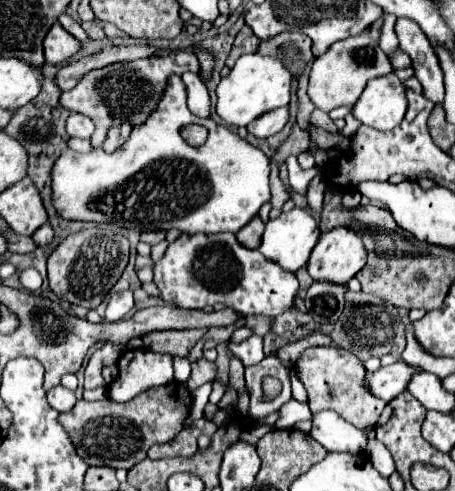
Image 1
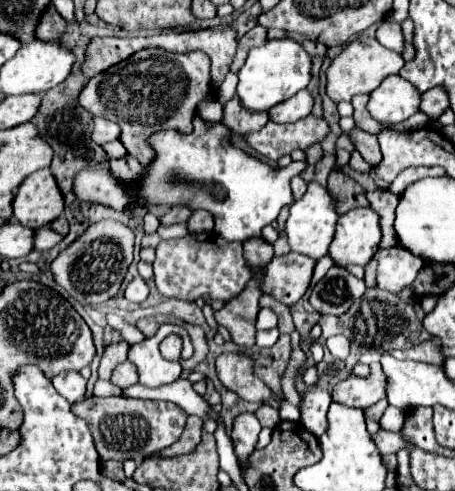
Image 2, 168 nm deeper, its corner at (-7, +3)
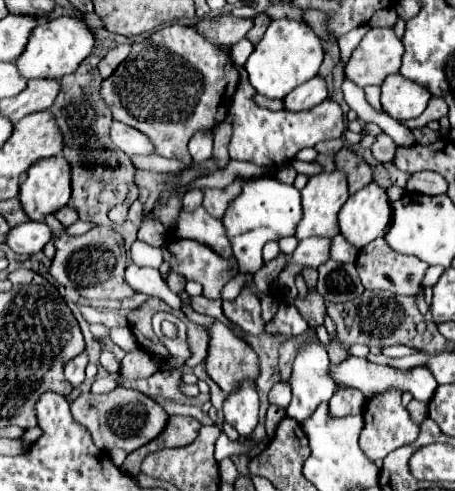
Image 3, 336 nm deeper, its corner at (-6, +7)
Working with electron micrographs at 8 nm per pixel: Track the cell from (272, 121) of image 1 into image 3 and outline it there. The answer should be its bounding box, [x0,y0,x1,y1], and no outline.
[283,75,329,111]

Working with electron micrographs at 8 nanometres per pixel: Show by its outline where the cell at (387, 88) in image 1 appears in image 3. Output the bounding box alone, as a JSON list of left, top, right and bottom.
[381,73,431,121]

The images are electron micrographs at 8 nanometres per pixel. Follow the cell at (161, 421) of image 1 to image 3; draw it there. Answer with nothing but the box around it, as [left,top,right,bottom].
[71,385,169,453]

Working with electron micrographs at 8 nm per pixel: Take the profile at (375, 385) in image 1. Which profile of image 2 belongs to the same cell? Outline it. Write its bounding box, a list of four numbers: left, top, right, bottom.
[334,363,388,407]

